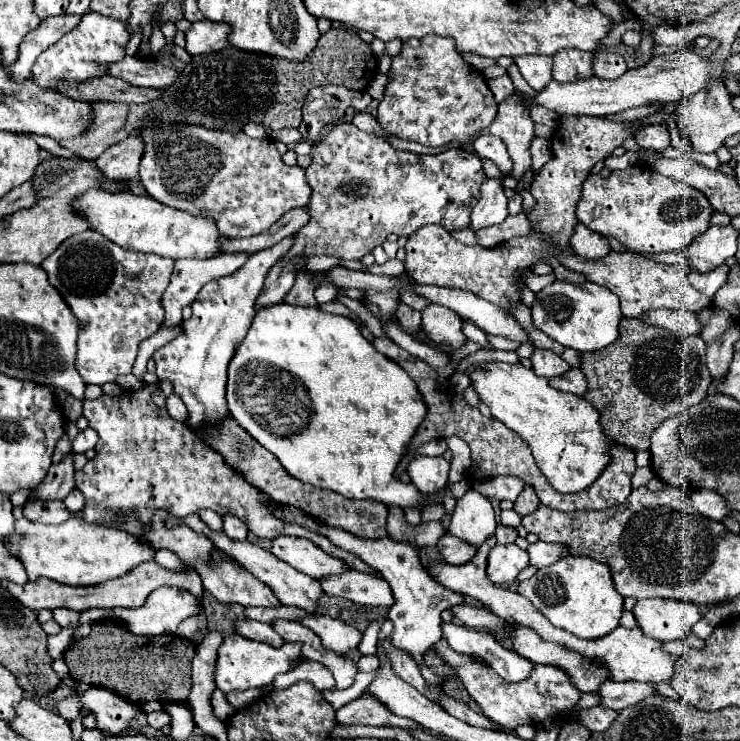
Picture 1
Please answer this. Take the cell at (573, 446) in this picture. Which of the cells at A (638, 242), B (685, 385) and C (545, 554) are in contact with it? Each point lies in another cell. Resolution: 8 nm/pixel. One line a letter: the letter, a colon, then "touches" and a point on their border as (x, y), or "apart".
A: apart
B: touches (599, 418)
C: apart

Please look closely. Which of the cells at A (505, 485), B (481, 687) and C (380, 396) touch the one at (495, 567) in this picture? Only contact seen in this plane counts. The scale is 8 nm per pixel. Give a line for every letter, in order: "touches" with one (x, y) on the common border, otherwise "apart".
A: apart
B: apart
C: apart

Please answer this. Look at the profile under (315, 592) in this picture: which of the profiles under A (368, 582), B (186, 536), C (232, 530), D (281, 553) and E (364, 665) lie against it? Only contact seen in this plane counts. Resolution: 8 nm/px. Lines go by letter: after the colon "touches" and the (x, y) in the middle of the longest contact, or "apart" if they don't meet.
A: touches (320, 586)
B: touches (257, 578)
C: touches (233, 540)
D: touches (292, 566)
E: apart

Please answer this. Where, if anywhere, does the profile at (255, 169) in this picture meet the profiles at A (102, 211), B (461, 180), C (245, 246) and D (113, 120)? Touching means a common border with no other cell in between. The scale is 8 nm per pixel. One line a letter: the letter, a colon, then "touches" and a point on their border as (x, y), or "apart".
A: touches (187, 212)
B: touches (310, 187)
C: touches (263, 230)
D: touches (188, 123)

